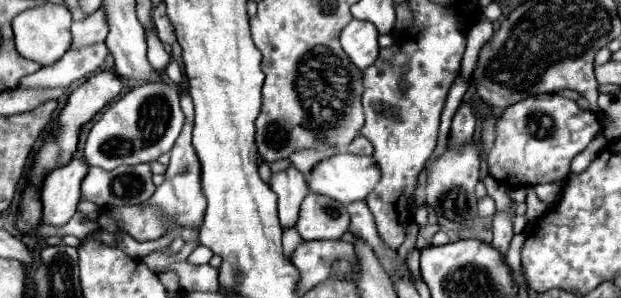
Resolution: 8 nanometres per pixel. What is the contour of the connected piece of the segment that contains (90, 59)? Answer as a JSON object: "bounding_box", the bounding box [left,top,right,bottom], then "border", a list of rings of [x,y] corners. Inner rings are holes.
{"bounding_box":[19,42,109,88],"border":[[[105,42],[89,44],[77,50],[69,50],[63,54],[59,62],[53,62],[51,66],[43,66],[31,76],[25,76],[19,86],[23,88],[55,88],[55,86],[71,86],[71,82],[77,82],[93,72],[97,72],[105,58],[109,54],[109,48]]]}

